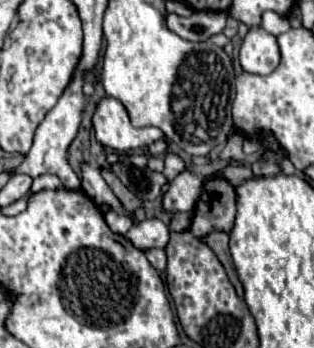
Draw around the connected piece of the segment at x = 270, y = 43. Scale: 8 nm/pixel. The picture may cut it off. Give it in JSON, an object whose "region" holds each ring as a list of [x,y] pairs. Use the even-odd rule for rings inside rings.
{"region":[[[251,28],[239,52],[239,62],[245,72],[269,74],[281,62],[277,38],[263,28]]]}

